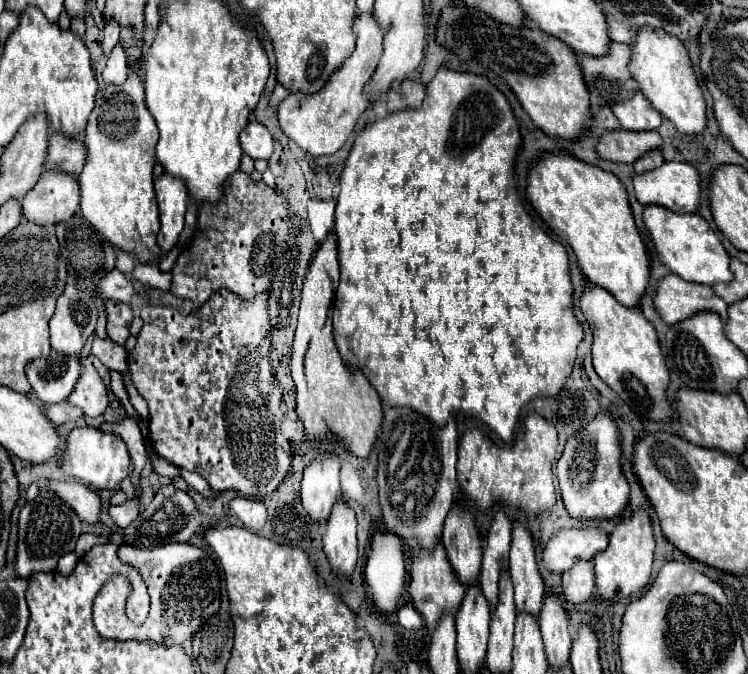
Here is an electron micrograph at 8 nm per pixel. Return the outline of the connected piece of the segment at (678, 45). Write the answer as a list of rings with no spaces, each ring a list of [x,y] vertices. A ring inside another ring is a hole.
[[[644,27],[638,31],[636,43],[632,43],[630,73],[638,81],[640,91],[656,107],[660,115],[674,123],[684,135],[700,135],[706,129],[706,101],[700,89],[700,81],[694,73],[692,61],[680,39],[668,35],[662,29]]]

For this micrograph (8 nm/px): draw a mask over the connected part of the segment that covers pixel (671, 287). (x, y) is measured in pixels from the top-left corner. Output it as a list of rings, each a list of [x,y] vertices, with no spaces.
[[[674,273],[658,283],[654,305],[668,325],[690,319],[694,311],[714,311],[722,319],[726,319],[728,311],[728,305],[714,293],[710,285],[690,283]]]

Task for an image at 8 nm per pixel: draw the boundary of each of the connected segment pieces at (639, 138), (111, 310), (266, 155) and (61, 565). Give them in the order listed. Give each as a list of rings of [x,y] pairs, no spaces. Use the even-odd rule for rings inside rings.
[[[608,131],[602,135],[596,151],[602,159],[614,163],[634,163],[650,147],[662,149],[662,137],[656,131]]]
[[[106,301],[104,303],[106,307],[106,317],[108,317],[108,325],[106,325],[106,331],[108,331],[108,337],[112,341],[116,341],[118,345],[124,345],[130,331],[130,323],[132,323],[132,309],[128,303],[116,303],[116,301]]]
[[[250,121],[242,129],[240,145],[242,145],[242,151],[248,153],[252,159],[270,159],[272,155],[272,135],[258,121]]]
[[[66,553],[66,555],[60,557],[60,561],[58,561],[58,571],[60,571],[62,575],[70,575],[70,573],[74,571],[76,563],[78,563],[78,555],[76,555],[76,553]]]

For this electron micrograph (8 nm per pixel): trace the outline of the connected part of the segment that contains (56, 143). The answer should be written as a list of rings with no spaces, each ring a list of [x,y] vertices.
[[[50,135],[48,159],[44,169],[58,169],[72,175],[80,175],[86,161],[84,139],[66,139],[66,135]]]

